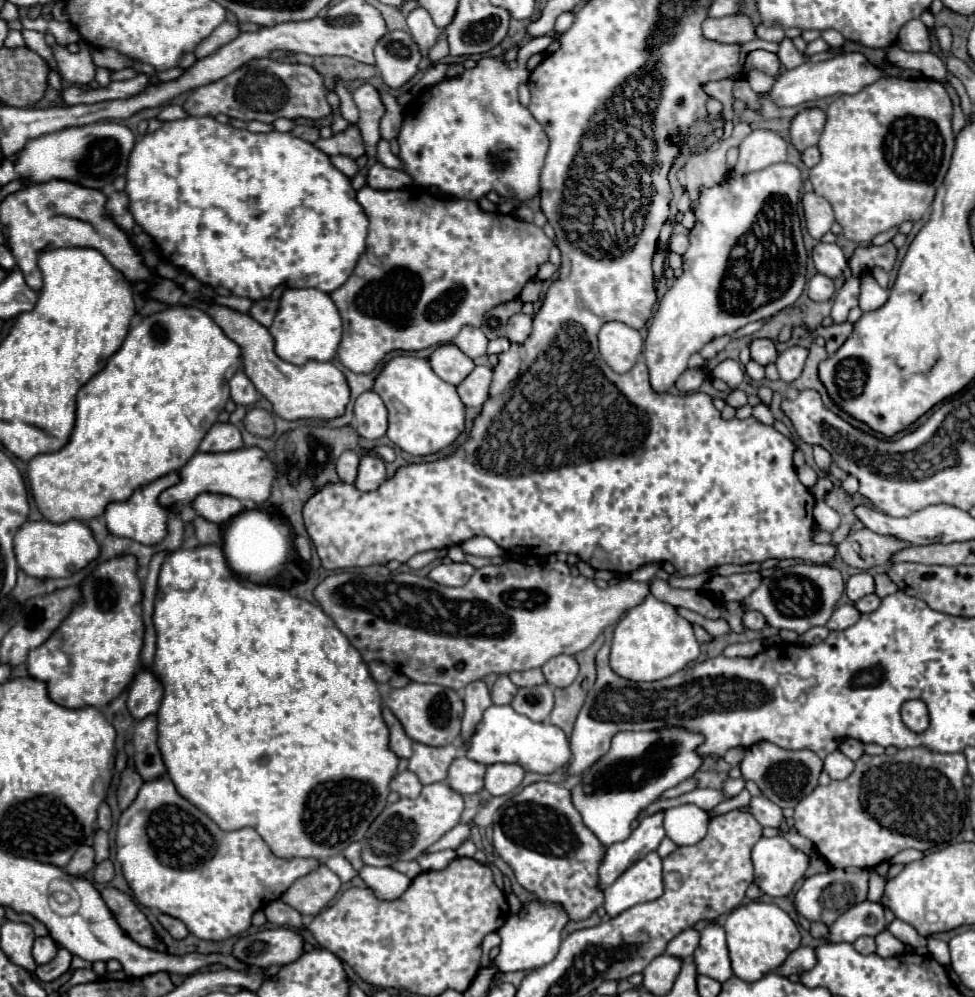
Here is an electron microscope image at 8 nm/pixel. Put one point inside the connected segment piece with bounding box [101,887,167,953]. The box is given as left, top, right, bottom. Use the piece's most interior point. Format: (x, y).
(133, 922)

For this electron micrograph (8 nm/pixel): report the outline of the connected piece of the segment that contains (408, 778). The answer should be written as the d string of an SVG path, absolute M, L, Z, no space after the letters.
M401 771L391 781L391 791L397 791L401 797L409 797L409 799L419 797L421 789L423 789L423 783L411 771Z

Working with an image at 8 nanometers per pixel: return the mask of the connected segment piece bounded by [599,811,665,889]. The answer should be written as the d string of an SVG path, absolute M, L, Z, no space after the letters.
M663 811L641 819L639 827L631 833L627 841L613 843L607 849L607 855L599 869L599 887L609 887L625 869L629 869L629 865L633 865L633 861L639 861L641 857L645 857L645 853L655 851L663 837Z

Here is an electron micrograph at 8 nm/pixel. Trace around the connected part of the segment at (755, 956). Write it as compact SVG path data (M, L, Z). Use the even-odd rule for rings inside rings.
M751 901L739 905L727 915L723 927L727 933L727 947L733 973L743 981L757 981L765 973L777 971L785 963L789 953L801 947L801 935L797 931L797 925L785 911L781 911L773 903Z

